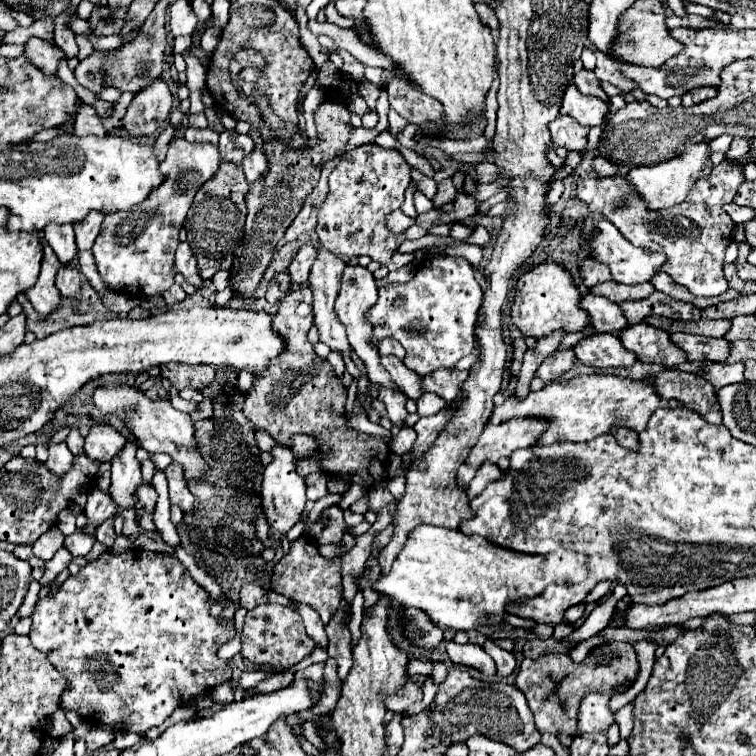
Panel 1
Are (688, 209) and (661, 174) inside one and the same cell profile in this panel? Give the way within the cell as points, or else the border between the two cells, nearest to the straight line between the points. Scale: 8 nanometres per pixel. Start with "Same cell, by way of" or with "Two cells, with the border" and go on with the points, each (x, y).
Two cells, with the border (654, 210), (679, 205), (685, 200), (687, 194), (690, 194), (695, 182), (699, 178)

